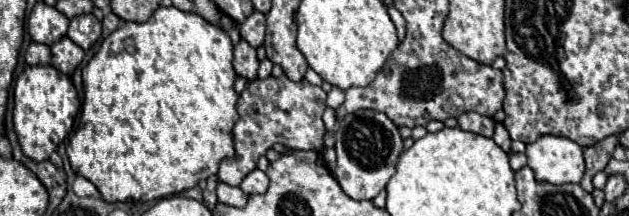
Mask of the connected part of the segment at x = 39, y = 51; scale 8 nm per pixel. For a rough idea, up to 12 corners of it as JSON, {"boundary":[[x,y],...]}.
{"boundary":[[33,42],[25,54],[29,66],[49,66],[51,50]]}

